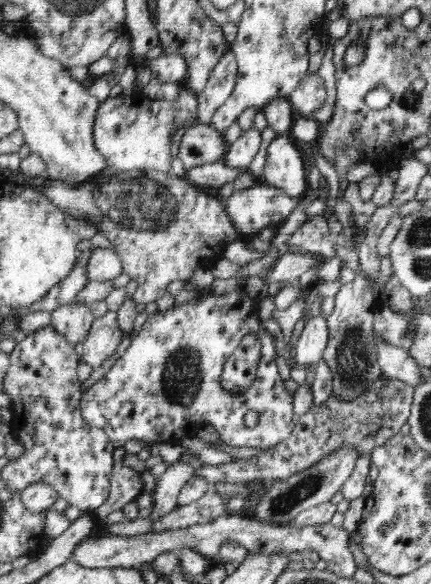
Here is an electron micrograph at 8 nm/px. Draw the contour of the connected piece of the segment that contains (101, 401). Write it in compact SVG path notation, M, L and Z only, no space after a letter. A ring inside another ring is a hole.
M242 285L238 290L225 295L215 295L210 290L197 291L198 295L194 300L149 315L109 372L82 393L80 407L83 418L92 427L107 433L115 449L124 447L127 441L133 439L143 440L147 446L155 443L178 445L183 438L196 436L205 425L213 426L221 440L231 447L269 450L291 436L296 425L294 397L285 388L285 382L279 374L275 340L261 325L258 315L260 299L251 297ZM247 334L257 334L261 340L259 371L247 390L233 394L221 386L221 373L231 353ZM249 411L255 411L259 415L255 427L245 425L245 415Z

